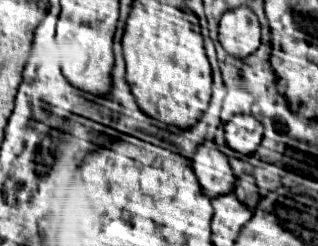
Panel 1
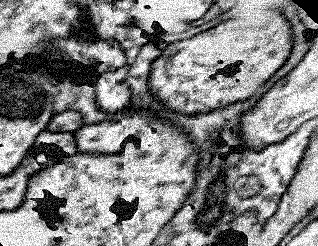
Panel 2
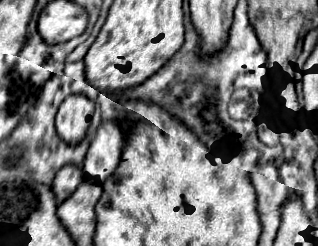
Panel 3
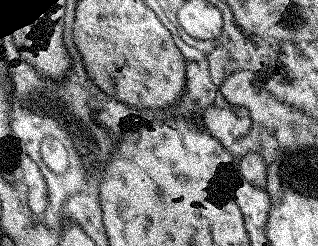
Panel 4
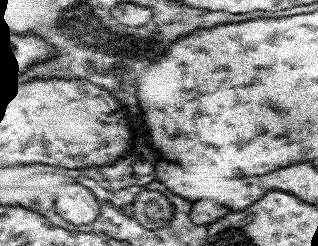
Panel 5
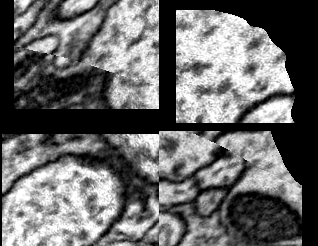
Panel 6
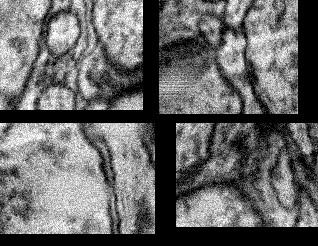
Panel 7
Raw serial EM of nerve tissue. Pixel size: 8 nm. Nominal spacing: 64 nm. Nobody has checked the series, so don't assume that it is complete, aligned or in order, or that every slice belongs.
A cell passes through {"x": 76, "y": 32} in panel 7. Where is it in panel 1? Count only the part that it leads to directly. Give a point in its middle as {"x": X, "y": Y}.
{"x": 239, "y": 29}

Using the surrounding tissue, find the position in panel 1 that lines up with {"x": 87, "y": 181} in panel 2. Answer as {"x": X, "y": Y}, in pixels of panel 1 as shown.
{"x": 182, "y": 205}

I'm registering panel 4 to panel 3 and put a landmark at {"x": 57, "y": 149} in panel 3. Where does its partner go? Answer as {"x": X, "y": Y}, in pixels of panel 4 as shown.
{"x": 256, "y": 137}

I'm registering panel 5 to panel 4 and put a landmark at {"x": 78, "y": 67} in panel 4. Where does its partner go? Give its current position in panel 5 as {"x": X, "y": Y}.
{"x": 66, "y": 71}

